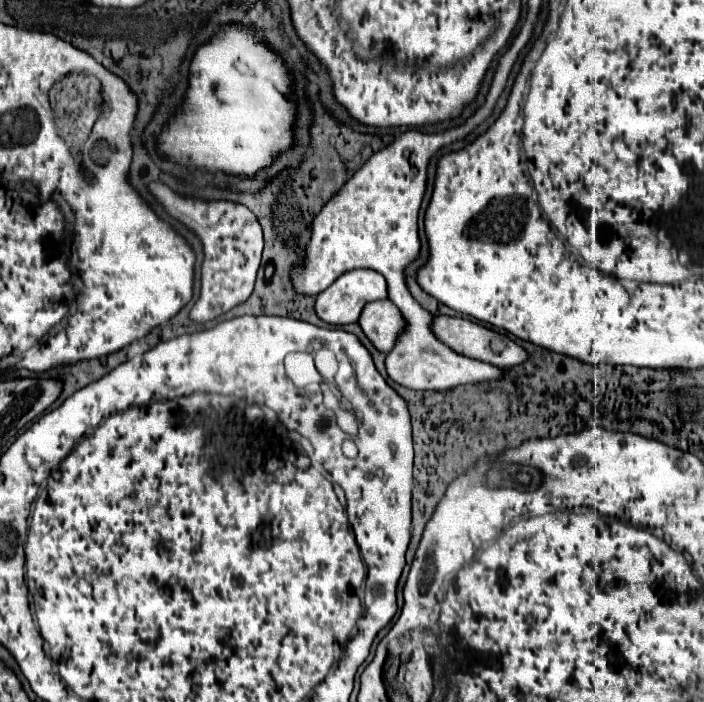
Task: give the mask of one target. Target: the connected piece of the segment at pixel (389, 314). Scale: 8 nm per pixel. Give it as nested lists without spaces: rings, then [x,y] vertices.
[[[378,300],[364,306],[358,324],[378,352],[390,352],[396,336],[404,330],[404,318],[390,300]]]

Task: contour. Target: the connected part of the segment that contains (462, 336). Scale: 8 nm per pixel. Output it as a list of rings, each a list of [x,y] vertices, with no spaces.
[[[434,316],[432,320],[432,332],[436,332],[436,338],[440,338],[444,344],[448,344],[454,352],[460,352],[462,356],[484,360],[486,364],[496,364],[498,368],[510,368],[516,364],[522,364],[528,354],[522,346],[514,344],[508,336],[488,330],[486,326],[472,322],[468,318],[452,318],[452,316]]]

